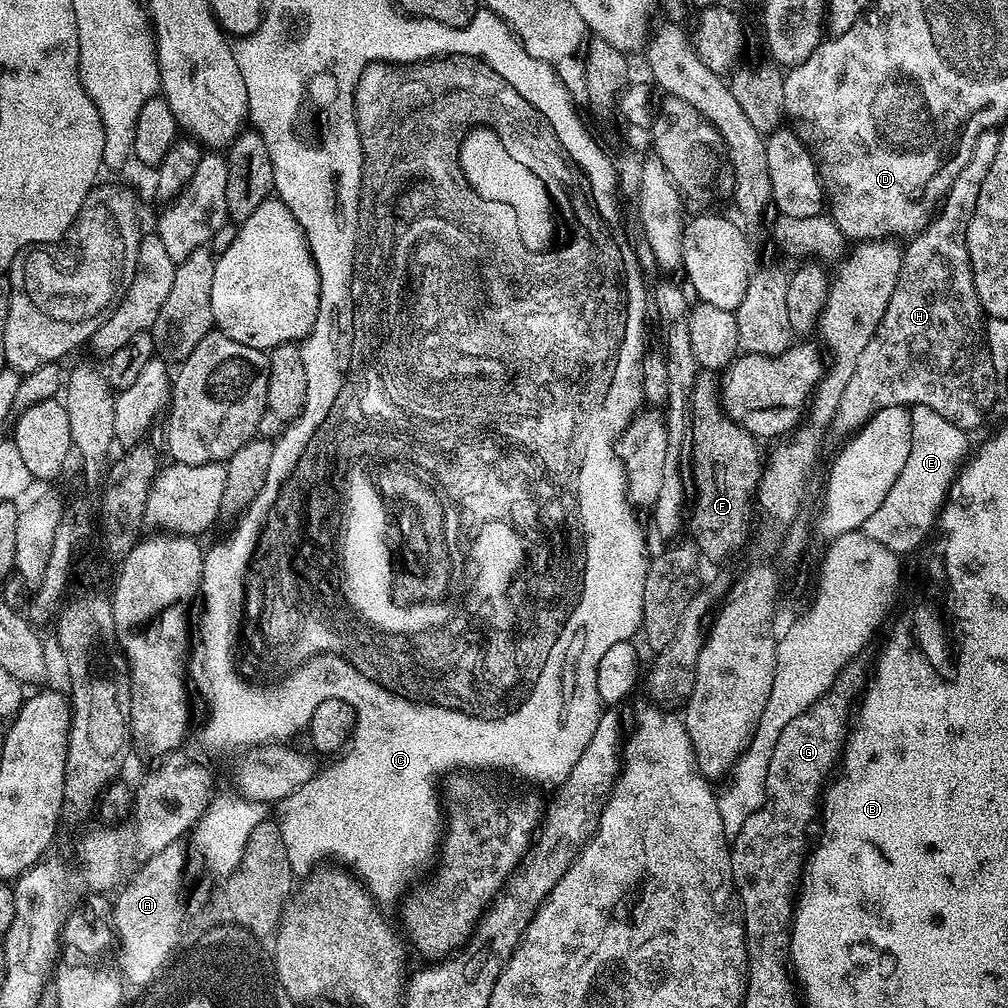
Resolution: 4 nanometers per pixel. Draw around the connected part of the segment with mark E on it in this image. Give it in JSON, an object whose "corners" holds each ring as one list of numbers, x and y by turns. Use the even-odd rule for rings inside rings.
{"corners":[[917,404,911,407,909,416,910,439,908,452,904,452,906,458,904,464,908,464,908,468,902,468,900,484,896,484,896,488,892,488,892,496,888,496,888,500,890,498,904,498,904,500,894,500,892,506,912,506,910,504,912,498,936,498,936,484,942,486,942,495,947,498,948,491,967,457,968,440,965,434,948,421,943,413]]}

